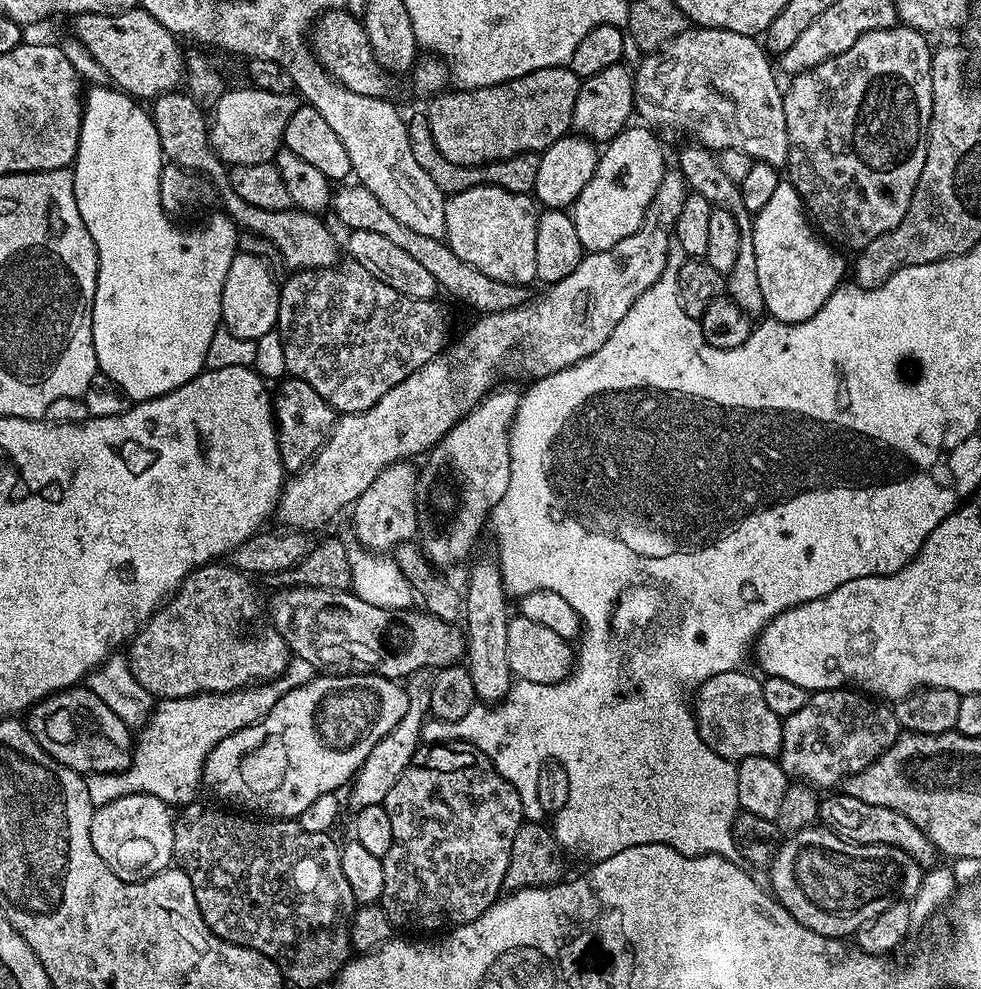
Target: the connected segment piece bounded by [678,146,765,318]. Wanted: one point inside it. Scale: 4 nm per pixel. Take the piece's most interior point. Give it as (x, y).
(701, 168)

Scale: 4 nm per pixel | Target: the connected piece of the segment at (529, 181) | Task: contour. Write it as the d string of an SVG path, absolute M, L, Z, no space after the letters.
M420 114L413 120L409 119L407 125L408 141L410 150L414 150L414 159L418 162L418 166L422 166L422 170L426 170L426 174L430 174L434 186L438 186L438 190L442 190L445 194L470 190L479 184L493 184L511 192L531 193L533 191L534 181L538 179L538 162L540 161L537 153L523 152L505 160L498 160L494 164L481 164L479 168L467 168L458 166L454 162L446 162L446 158L438 154L438 146L434 146L434 138L430 134L427 115Z

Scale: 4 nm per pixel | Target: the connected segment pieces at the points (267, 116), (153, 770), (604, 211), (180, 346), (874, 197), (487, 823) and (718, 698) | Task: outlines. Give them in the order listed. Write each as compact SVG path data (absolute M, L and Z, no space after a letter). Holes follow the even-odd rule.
M251 86L243 87L229 87L216 99L210 112L208 140L225 165L267 164L275 161L283 145L286 122L290 122L298 100L292 92L270 94Z
M299 658L288 661L285 675L271 682L240 688L236 692L202 692L199 696L174 698L157 703L148 720L134 740L132 761L125 772L98 772L96 775L96 806L114 802L117 796L150 794L162 798L170 806L183 806L197 799L196 787L204 779L206 758L230 734L256 724L270 710L274 702L292 688L306 686L318 669ZM140 734L140 736L139 736Z
M629 126L607 141L608 149L600 152L594 178L586 182L586 190L578 194L570 209L585 253L610 250L622 238L630 238L642 226L646 210L652 207L652 199L666 171L664 148L660 145L661 137L653 129L639 127Z
M92 86L87 89L84 101L84 117L78 138L78 150L70 171L74 182L74 198L78 206L78 214L82 214L82 222L86 222L86 230L90 230L90 238L94 238L94 246L98 250L98 282L94 290L94 306L92 307L92 333L94 334L94 354L96 367L103 375L119 388L129 401L139 402L153 400L162 394L170 394L178 390L186 382L205 371L207 351L215 332L222 325L222 286L226 286L226 273L230 270L230 262L238 251L238 229L236 224L227 216L219 214L213 220L205 222L201 228L192 228L187 232L179 228L179 223L173 222L164 212L159 201L160 169L166 161L160 150L158 130L154 130L154 122L149 109L143 103L137 102L127 92L117 90L112 86Z
M907 26L870 30L866 34L862 34L862 38L858 38L858 42L854 42L854 46L850 46L850 50L846 50L834 58L826 58L826 62L822 62L810 70L795 73L789 79L792 81L786 84L783 89L786 134L788 135L787 179L796 187L798 194L803 198L805 209L814 221L815 227L833 245L839 246L841 249L862 249L870 242L874 242L874 238L885 236L887 232L894 230L894 226L898 226L898 222L902 222L902 218L906 218L906 210L910 206L914 186L918 186L918 178L922 174L922 166L926 162L926 150L928 149L928 127L930 126L930 114L932 113L930 66L932 65L932 53L934 51L933 45L928 45L928 40L929 37L925 33Z
M449 740L442 744L430 744L420 746L413 754L411 762L402 771L390 792L386 794L383 802L386 814L390 814L390 826L394 830L394 842L390 846L390 854L382 857L384 862L384 881L382 882L382 894L379 905L386 910L393 929L409 928L412 934L440 934L445 930L451 930L462 926L466 922L474 922L490 905L495 904L501 895L504 879L506 878L506 866L510 866L510 846L514 846L514 834L518 834L520 825L525 823L522 810L522 798L518 798L518 790L478 750L473 744L467 744L461 740Z
M737 670L714 674L694 692L694 711L700 736L722 758L739 762L755 756L779 757L782 746L782 717L770 710L762 694L762 683L748 673Z

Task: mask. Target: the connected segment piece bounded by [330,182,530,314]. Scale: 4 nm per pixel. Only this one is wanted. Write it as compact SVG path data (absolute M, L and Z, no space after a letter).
M348 182L337 187L332 193L330 212L331 215L336 215L345 224L345 229L354 232L374 230L374 234L382 234L382 238L390 238L390 242L394 242L399 248L406 250L406 254L410 254L410 258L415 258L436 279L437 285L443 291L445 288L450 295L469 304L476 311L476 314L514 310L518 306L529 303L529 289L525 285L498 282L498 278L490 278L490 274L482 274L482 270L474 270L474 266L470 266L470 262L462 262L462 258L458 258L458 254L454 254L454 250L450 250L450 246L443 239L429 238L427 234L418 234L418 230L410 230L410 226L398 222L398 218L394 218L394 214L390 214L390 210L386 210L386 206L382 206L382 202L378 202L378 198L374 198L374 194L370 194L370 190L366 190L366 186L362 183Z

